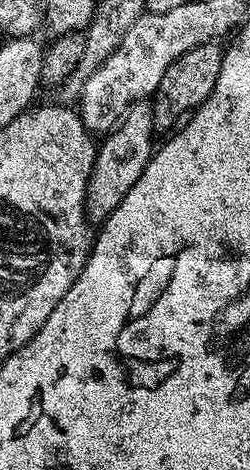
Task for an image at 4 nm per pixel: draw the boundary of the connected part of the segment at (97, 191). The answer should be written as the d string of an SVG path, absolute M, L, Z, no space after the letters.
M144 100L132 104L123 113L119 125L98 143L83 205L87 221L92 227L102 226L104 220L113 212L113 208L117 208L117 204L125 200L125 192L129 192L129 188L133 188L133 184L141 180L141 172L145 172L153 153L151 134L155 133L151 103Z

